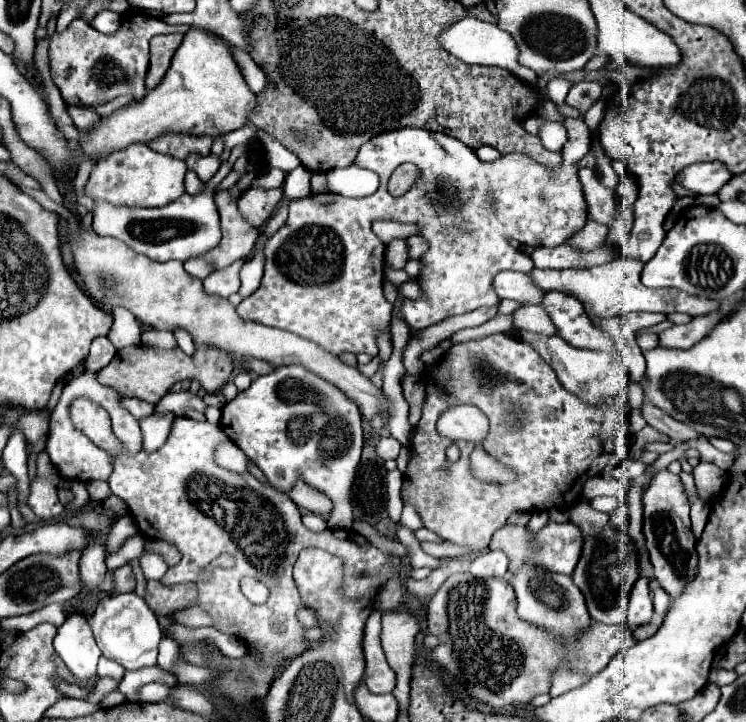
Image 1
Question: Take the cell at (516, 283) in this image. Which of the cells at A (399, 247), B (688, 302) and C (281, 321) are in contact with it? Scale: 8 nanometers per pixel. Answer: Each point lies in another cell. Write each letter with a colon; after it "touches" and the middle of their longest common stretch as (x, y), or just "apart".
A: apart
B: touches (535, 283)
C: touches (501, 271)

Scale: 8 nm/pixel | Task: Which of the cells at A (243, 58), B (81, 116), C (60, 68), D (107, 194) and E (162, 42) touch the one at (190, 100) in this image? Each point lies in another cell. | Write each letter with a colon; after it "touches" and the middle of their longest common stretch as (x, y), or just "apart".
A: touches (239, 69)
B: touches (92, 128)
C: touches (125, 105)
D: touches (122, 149)
E: touches (170, 64)

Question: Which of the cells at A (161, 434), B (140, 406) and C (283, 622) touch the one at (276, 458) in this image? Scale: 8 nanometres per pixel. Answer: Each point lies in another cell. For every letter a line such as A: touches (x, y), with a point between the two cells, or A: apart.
A: apart
B: apart
C: touches (276, 488)

